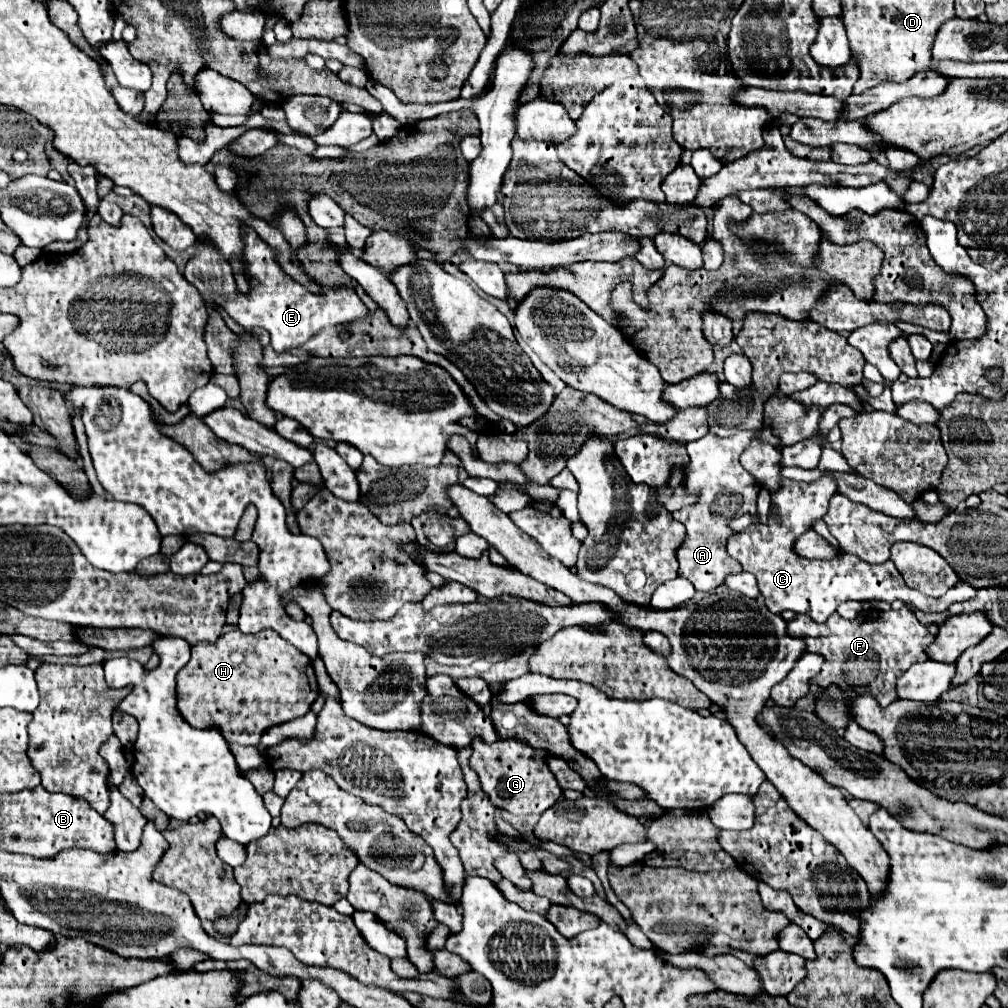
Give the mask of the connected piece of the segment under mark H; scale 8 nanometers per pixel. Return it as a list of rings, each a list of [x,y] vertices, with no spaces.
[[[238,629],[233,633],[240,647],[235,649],[233,643],[227,643],[227,633],[220,636],[215,643],[201,641],[191,649],[191,661],[177,675],[177,707],[187,723],[193,727],[219,725],[229,743],[241,745],[259,745],[259,737],[265,729],[301,717],[309,711],[311,703],[317,699],[317,679],[313,673],[313,687],[307,671],[311,669],[311,659],[295,649],[289,641],[279,637],[275,631],[259,631],[255,634],[243,634]]]

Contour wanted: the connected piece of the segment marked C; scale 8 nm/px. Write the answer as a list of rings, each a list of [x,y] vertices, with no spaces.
[[[821,477],[819,481],[813,483],[785,479],[783,485],[779,485],[779,489],[771,493],[769,523],[751,525],[749,531],[735,533],[728,540],[727,553],[741,564],[743,571],[755,576],[759,591],[765,597],[767,609],[771,609],[775,614],[791,610],[797,614],[806,614],[817,623],[824,623],[845,601],[885,601],[885,603],[903,601],[919,607],[925,613],[943,613],[943,609],[949,609],[953,603],[975,597],[975,589],[965,581],[959,581],[959,585],[951,587],[939,599],[927,597],[907,587],[901,573],[895,569],[891,561],[885,561],[881,565],[871,565],[847,553],[835,557],[833,561],[799,557],[793,551],[795,539],[805,531],[809,531],[815,521],[823,519],[829,507],[829,497],[835,491],[837,485],[829,477]]]

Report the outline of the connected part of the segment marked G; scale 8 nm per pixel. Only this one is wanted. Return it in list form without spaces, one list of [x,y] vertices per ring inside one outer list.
[[[477,739],[471,743],[469,765],[479,775],[483,791],[489,795],[493,805],[517,815],[541,815],[561,799],[561,787],[547,767],[549,757],[551,753],[547,753],[547,749],[535,749],[525,741],[497,739],[489,745],[483,739]]]

